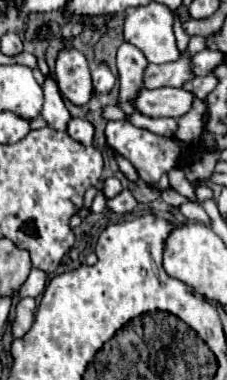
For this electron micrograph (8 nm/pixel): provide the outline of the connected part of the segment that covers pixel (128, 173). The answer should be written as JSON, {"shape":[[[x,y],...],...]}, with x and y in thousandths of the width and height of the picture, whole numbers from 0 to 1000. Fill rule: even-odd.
{"shape":[[[507,403],[511,426],[524,447],[577,476],[599,479],[612,471],[612,461],[590,437],[546,413],[533,413],[520,403]]]}

